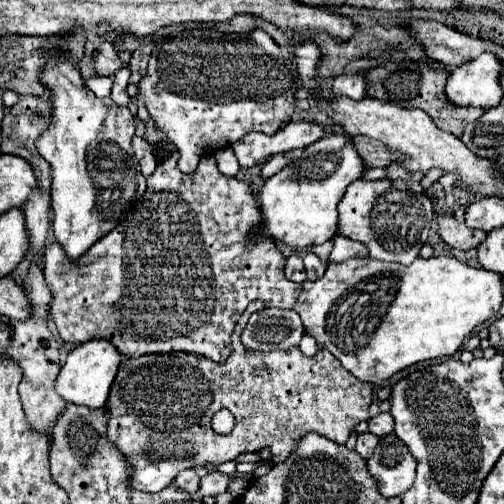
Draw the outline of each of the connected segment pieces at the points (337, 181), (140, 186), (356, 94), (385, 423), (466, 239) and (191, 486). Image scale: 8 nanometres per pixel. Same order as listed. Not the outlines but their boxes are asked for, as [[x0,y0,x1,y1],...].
[[249,135,365,251],[37,47,147,259],[331,75,365,99],[369,413,393,437],[439,215,485,249],[175,469,199,493]]

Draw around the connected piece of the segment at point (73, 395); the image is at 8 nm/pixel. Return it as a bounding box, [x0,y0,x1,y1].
[55,339,121,409]

